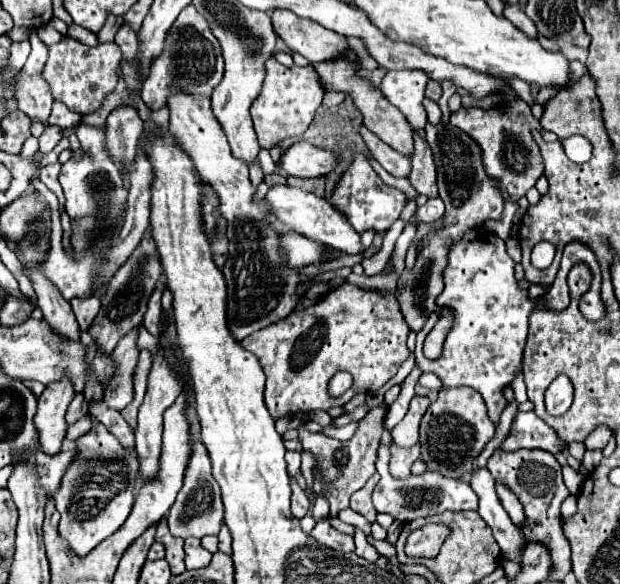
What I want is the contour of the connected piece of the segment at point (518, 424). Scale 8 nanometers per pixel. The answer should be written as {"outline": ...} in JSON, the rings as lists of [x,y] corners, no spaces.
{"outline":[[[517,412],[509,430],[509,436],[499,446],[505,452],[513,452],[519,448],[539,448],[551,454],[563,452],[565,444],[557,438],[557,434],[537,418],[535,412]]]}

